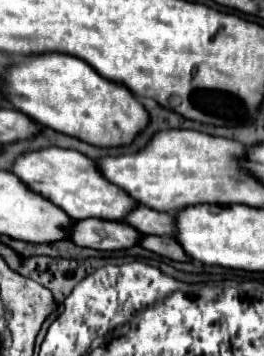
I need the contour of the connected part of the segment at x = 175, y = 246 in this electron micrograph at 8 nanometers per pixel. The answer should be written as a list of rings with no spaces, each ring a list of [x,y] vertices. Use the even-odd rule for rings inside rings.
[[[145,236],[145,238],[141,238],[139,244],[151,252],[155,252],[163,258],[175,260],[175,262],[189,262],[191,260],[173,236]]]

